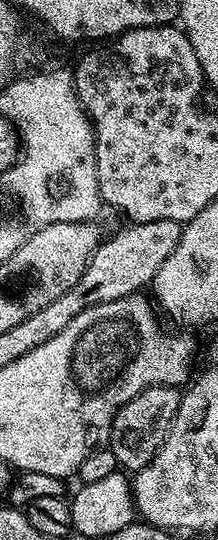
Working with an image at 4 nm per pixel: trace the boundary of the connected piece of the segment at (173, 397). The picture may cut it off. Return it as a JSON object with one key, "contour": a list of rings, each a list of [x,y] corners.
{"contour":[[[149,387],[136,393],[132,401],[128,401],[118,410],[112,421],[108,446],[112,453],[116,453],[119,468],[137,473],[141,467],[148,465],[148,461],[152,461],[152,457],[156,457],[160,445],[164,445],[168,437],[172,417],[176,417],[176,409],[181,400],[182,391],[179,388]]]}

